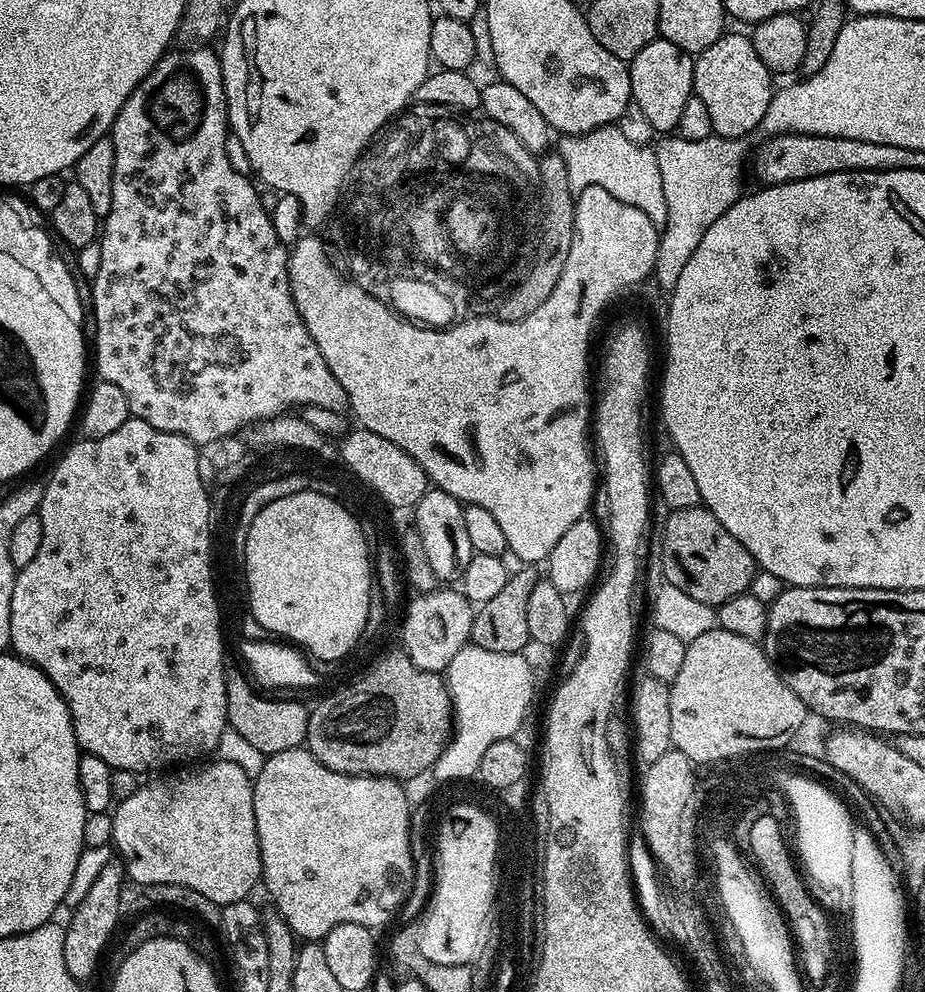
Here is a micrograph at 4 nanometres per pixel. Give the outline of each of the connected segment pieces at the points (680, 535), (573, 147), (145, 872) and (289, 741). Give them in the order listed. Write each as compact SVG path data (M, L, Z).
M677 508L663 521L662 528L664 541L660 544L658 559L664 563L664 578L667 583L678 586L678 590L686 590L690 598L698 598L698 602L713 606L722 605L730 598L748 591L750 582L756 577L758 565L746 546L742 546L742 542L738 542L738 538L734 538L734 534L730 534L730 530L726 530L726 526L722 526L722 522L718 522L718 518L714 518L714 514L707 508Z
M608 125L585 132L580 137L561 137L558 155L563 158L567 170L567 181L574 194L587 186L601 186L614 198L642 210L658 228L666 224L667 202L662 186L662 176L657 153L634 142L620 129L619 125Z
M219 758L213 760L213 764L208 764L197 772L188 772L185 776L168 776L153 784L141 783L140 788L130 794L130 798L115 805L111 813L111 843L131 883L133 880L138 886L170 883L190 887L221 906L247 900L253 895L251 892L255 890L256 883L261 883L264 874L256 829L254 780L246 774L246 770L234 766L234 762Z
M229 667L226 675L228 723L234 731L242 734L242 738L246 738L246 742L251 742L257 750L271 754L299 748L307 741L309 705L299 704L296 700L271 700L268 696L259 696L248 685L249 677L247 675L244 677L236 668Z

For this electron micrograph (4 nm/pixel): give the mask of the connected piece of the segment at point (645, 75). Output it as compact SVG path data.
M657 38L639 52L630 62L631 103L644 115L644 120L658 134L676 132L678 117L686 102L694 95L692 91L693 57L674 46L669 40Z

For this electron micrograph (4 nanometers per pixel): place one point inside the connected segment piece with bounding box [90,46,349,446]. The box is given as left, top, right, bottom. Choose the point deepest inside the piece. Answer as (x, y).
(195, 321)

